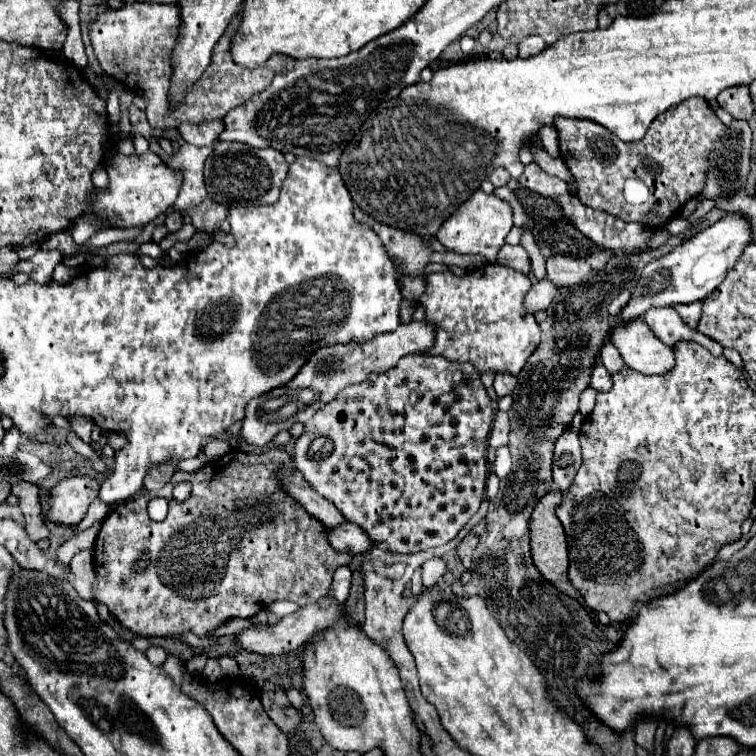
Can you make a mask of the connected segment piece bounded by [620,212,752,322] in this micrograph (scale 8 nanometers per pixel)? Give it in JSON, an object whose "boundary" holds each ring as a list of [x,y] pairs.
{"boundary":[[[734,212],[734,214],[728,214],[726,218],[718,220],[716,224],[708,226],[706,230],[698,232],[688,242],[680,244],[674,252],[670,252],[658,260],[652,260],[644,268],[636,288],[632,290],[632,298],[620,314],[620,322],[642,318],[644,312],[654,306],[690,304],[690,302],[706,298],[706,294],[710,294],[712,290],[716,290],[720,286],[722,278],[736,264],[742,250],[752,242],[750,234],[752,234],[752,230],[750,230],[750,222],[746,220],[746,216],[742,212]]]}

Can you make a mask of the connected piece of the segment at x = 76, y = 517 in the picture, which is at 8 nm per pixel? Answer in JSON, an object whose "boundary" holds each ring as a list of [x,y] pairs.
{"boundary":[[[72,476],[52,488],[52,508],[46,518],[64,526],[78,524],[92,500],[98,496],[100,482],[94,476]]]}

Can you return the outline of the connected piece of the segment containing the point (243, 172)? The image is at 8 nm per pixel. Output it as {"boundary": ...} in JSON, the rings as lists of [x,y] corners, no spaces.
{"boundary":[[[216,142],[212,156],[206,160],[204,176],[208,196],[228,208],[274,204],[286,178],[288,164],[274,148],[250,148],[242,142]]]}

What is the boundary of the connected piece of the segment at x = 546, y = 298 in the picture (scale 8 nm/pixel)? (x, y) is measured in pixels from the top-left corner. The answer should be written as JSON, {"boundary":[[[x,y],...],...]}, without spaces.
{"boundary":[[[546,278],[544,280],[538,280],[532,284],[532,288],[528,290],[526,298],[524,298],[524,306],[526,306],[526,312],[528,314],[536,314],[540,310],[546,310],[556,294],[556,286],[552,282],[548,282]]]}

